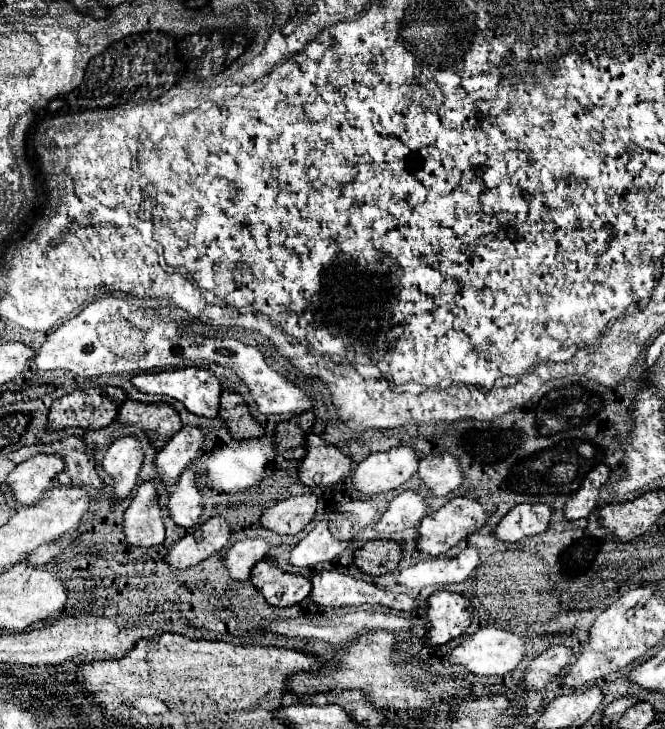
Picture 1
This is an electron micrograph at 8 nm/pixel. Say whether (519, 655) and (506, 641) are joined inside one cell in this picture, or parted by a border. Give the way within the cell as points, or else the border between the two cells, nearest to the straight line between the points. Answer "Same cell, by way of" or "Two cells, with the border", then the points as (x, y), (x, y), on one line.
Same cell, by way of (511, 650)

